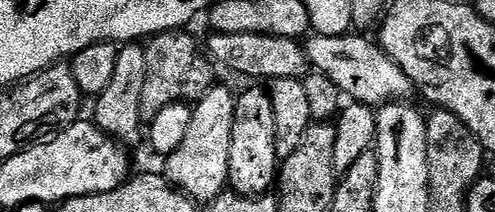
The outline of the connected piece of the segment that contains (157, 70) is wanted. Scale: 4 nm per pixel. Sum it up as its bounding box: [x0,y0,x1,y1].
[142,30,217,122]

